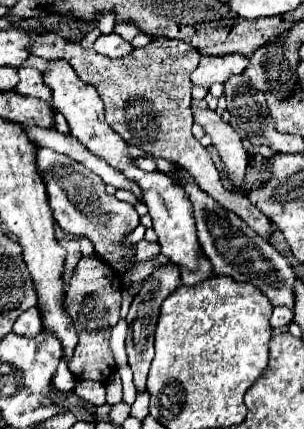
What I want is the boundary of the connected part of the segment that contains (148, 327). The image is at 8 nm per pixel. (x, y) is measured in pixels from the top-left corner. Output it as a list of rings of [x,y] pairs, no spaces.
[[[166,265],[166,267],[158,267],[154,269],[154,273],[144,281],[144,287],[140,289],[140,293],[136,295],[136,299],[130,305],[126,323],[128,323],[128,335],[126,335],[126,353],[128,353],[128,363],[134,371],[134,385],[138,389],[138,393],[142,393],[146,389],[146,379],[148,379],[148,369],[150,363],[154,359],[154,329],[158,323],[158,311],[162,301],[174,293],[178,287],[182,285],[180,281],[180,271],[176,265]]]

